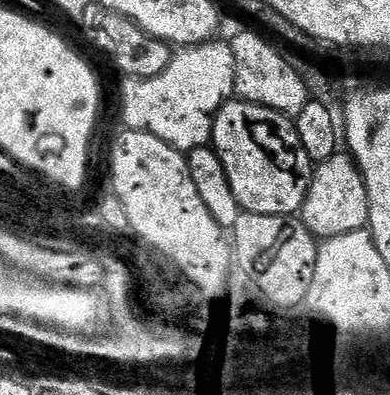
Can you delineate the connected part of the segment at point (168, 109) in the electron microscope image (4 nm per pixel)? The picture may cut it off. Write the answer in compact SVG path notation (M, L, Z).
M212 39L209 41L203 41L200 45L189 45L180 48L178 52L174 54L169 63L169 67L165 67L165 71L161 71L161 75L153 75L149 79L141 79L140 77L126 78L122 83L123 86L119 89L119 109L123 112L123 121L128 130L133 133L148 133L153 135L157 139L161 139L161 143L169 143L169 147L173 147L181 154L192 153L194 149L206 149L211 145L211 132L213 131L213 123L215 122L215 116L221 106L226 101L232 100L235 92L235 60L233 59L233 51L230 44L226 40L219 41L220 39Z

